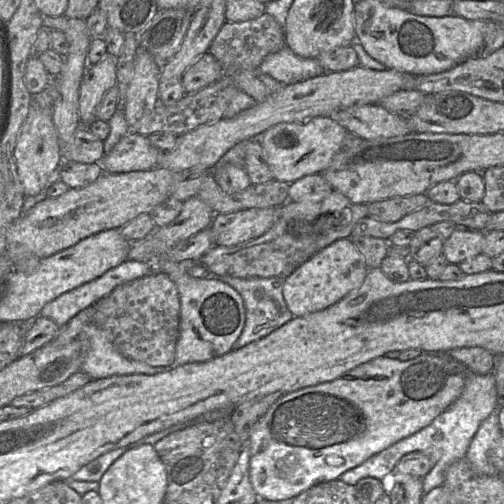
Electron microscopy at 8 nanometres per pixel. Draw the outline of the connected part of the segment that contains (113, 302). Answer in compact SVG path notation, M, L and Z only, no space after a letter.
M154 271L124 283L94 306L94 324L105 331L125 357L150 366L175 365L181 303L176 284L166 273Z

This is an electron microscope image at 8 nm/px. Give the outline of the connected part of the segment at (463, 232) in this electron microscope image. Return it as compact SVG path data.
M458 228L445 239L443 254L449 263L458 265L481 254L484 243L484 231Z

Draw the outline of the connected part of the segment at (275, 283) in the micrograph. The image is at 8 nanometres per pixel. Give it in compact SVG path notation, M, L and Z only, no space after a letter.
M231 276L217 278L222 279L240 293L246 308L245 326L232 350L240 349L253 341L269 335L294 317L283 296L284 278L236 278Z

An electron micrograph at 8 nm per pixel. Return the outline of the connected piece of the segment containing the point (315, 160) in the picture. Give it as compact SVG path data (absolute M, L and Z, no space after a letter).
M320 116L304 122L279 123L264 131L258 140L265 151L266 160L274 179L292 184L305 176L322 174L329 167L334 156L342 150L342 143L346 134L346 129L329 116Z

